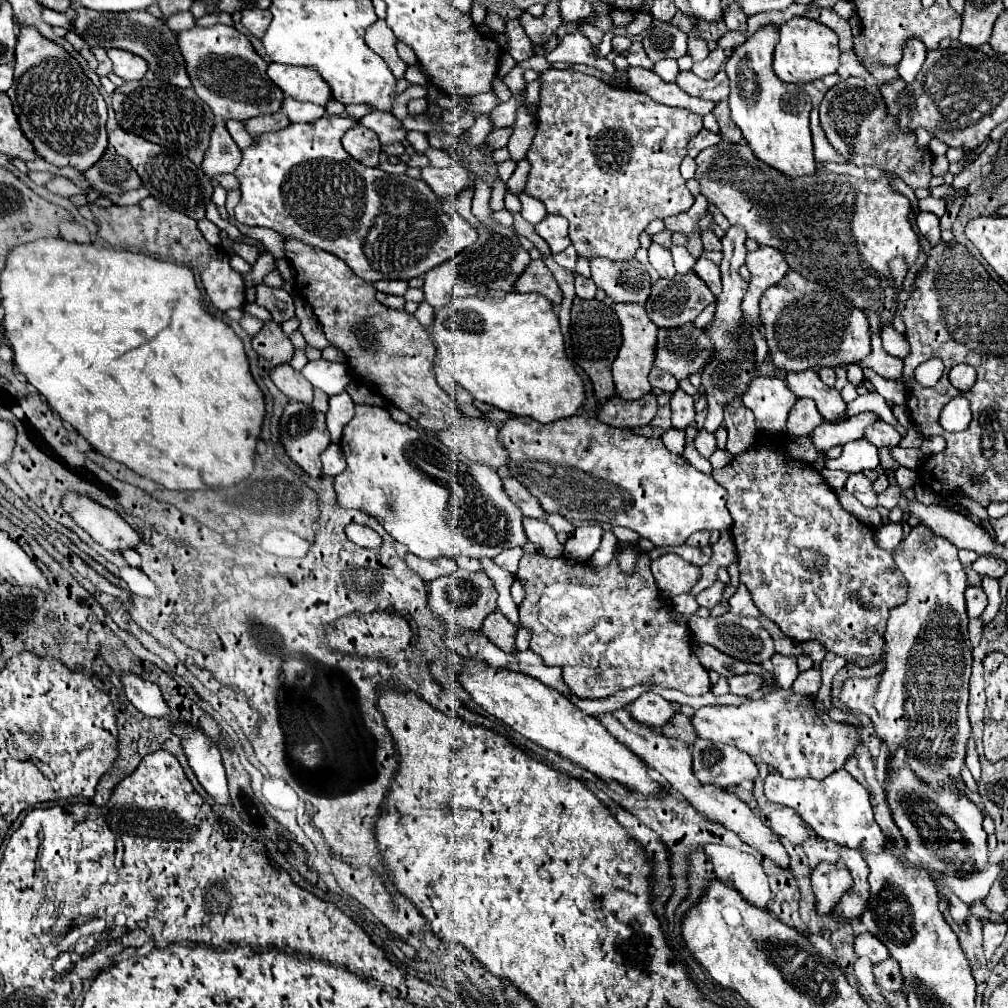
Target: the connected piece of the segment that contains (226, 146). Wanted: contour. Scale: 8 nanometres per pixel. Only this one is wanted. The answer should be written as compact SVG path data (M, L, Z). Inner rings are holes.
M217 120L211 132L211 142L203 158L203 172L217 182L217 176L233 172L241 162L241 150L235 146L233 138L225 130L223 122Z

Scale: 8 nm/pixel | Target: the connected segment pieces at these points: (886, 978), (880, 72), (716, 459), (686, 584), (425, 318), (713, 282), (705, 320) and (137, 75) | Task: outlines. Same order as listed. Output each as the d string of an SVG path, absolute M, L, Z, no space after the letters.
M887 958L881 964L875 964L873 966L873 976L875 976L875 982L887 992L897 992L903 984L899 964L893 958Z
M873 64L869 66L869 74L877 80L877 82L885 82L885 80L893 80L897 78L897 68L895 66L887 66L887 64Z
M717 448L717 450L710 456L709 461L714 469L721 469L729 464L732 458L733 457L726 449L722 450Z
M671 552L655 558L655 562L651 562L651 572L659 590L669 592L671 596L689 592L689 588L699 580L699 568Z
M421 302L419 308L417 308L417 312L415 312L415 316L419 318L419 322L421 322L425 328L429 328L431 322L433 322L433 308L431 308L427 302Z
M699 258L693 266L695 274L699 274L699 278L707 284L707 288L711 288L711 292L717 296L721 292L721 274L719 274L719 268L707 260L707 258Z
M715 302L707 306L705 310L695 319L694 324L698 328L703 328L711 323L715 313Z
M111 48L107 50L111 62L113 62L113 72L123 78L123 80L143 80L147 72L147 62L131 52Z

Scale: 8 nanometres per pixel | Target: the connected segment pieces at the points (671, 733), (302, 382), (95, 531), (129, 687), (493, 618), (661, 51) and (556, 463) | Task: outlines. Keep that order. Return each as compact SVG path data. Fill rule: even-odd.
M677 712L675 716L671 716L671 722L665 722L663 728L659 728L661 734L665 734L667 738L675 738L685 742L687 746L691 746L695 742L695 732L691 730L689 724L689 716L683 716L681 712Z
M281 364L271 370L273 384L289 398L303 404L311 404L313 400L313 386L309 380L301 376L301 372L295 372L289 364Z
M67 492L63 508L95 542L111 552L137 548L141 542L139 534L117 512L93 502L87 496Z
M123 674L121 682L123 682L129 702L141 714L145 714L147 718L167 718L169 716L169 710L161 696L159 686L155 686L153 682L147 682L135 674Z
M491 612L483 626L481 626L481 634L491 638L491 642L495 642L495 646L499 646L503 652L513 652L515 650L515 626L499 612Z
M653 22L643 36L643 48L653 62L681 58L687 54L687 34L667 22Z
M579 412L559 422L541 424L533 418L509 418L501 430L499 440L509 452L509 472L541 502L547 514L561 514L567 520L593 520L611 526L625 526L639 536L651 540L655 546L681 546L697 530L729 530L731 514L725 508L727 492L699 470L695 470L681 456L671 454L661 438L637 436L631 430L621 430L599 422L587 412Z

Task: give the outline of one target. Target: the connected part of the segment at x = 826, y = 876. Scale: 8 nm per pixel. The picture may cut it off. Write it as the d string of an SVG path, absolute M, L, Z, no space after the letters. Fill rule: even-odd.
M819 864L811 872L811 886L815 894L815 910L825 916L835 910L839 900L851 890L851 874L839 864Z

